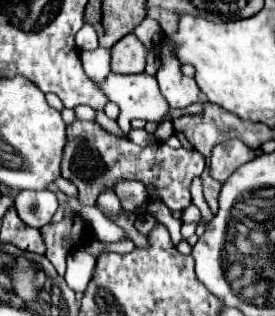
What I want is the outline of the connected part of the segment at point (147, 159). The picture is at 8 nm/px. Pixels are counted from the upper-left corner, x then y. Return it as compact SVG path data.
M74 120L66 128L68 144L62 158L62 178L70 180L78 188L80 204L94 206L102 188L114 186L116 180L140 180L144 184L154 184L156 192L170 210L184 210L190 204L190 182L204 170L204 158L196 150L170 148L164 142L154 142L150 146L136 146L128 138L118 138L108 134L98 122Z

